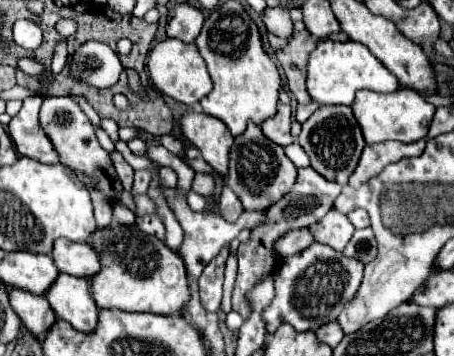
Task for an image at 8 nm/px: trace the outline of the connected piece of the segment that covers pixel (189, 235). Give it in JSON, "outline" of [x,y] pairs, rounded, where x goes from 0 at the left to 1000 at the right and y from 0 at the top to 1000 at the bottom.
{"outline":[[[357,525],[357,537],[361,537],[361,548],[370,559],[370,576],[383,593],[392,626],[405,643],[405,683],[396,694],[396,716],[401,716],[401,728],[410,739],[410,756],[414,756],[414,772],[419,778],[441,778],[445,756],[485,711],[485,699],[498,683],[507,683],[511,671],[520,671],[533,643],[551,643],[555,649],[555,643],[573,638],[586,621],[586,604],[581,598],[546,598],[542,593],[542,598],[529,604],[529,615],[520,626],[502,626],[480,598],[454,604],[454,598],[427,598],[427,593],[419,593],[419,581],[410,570],[410,553],[401,542],[392,542],[392,531],[366,531],[366,525]]]}

